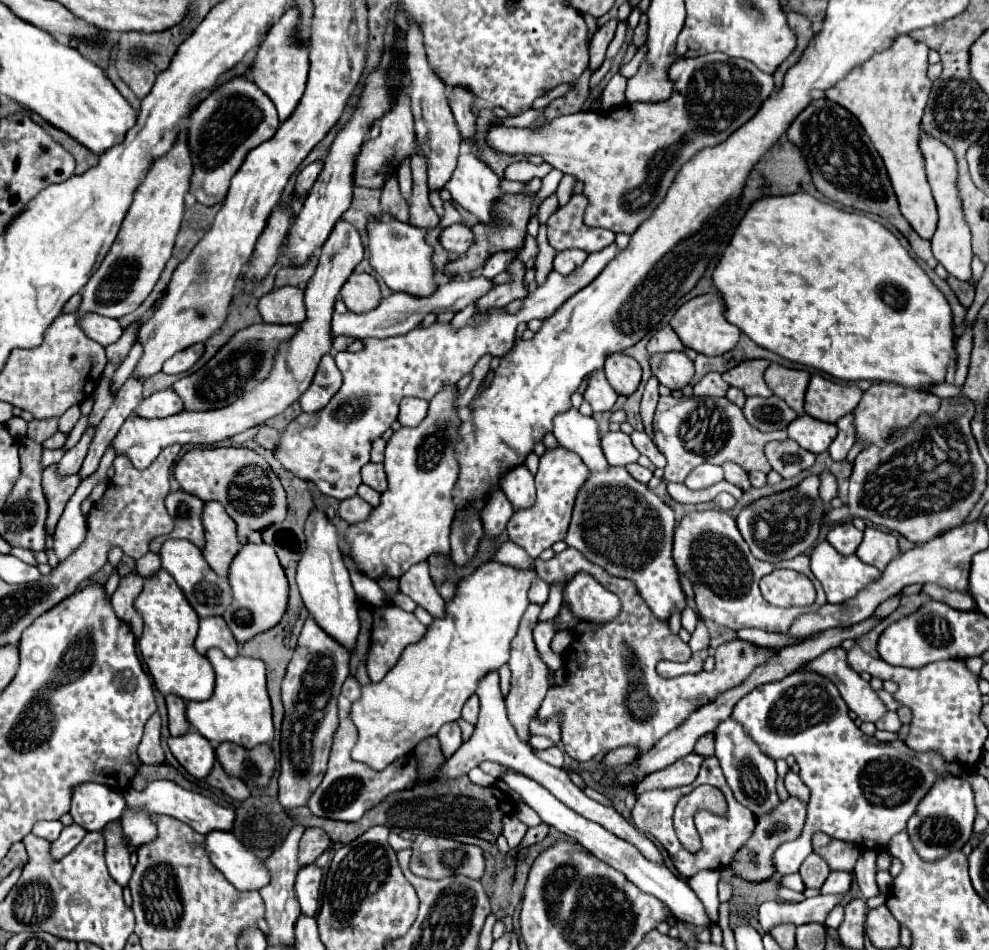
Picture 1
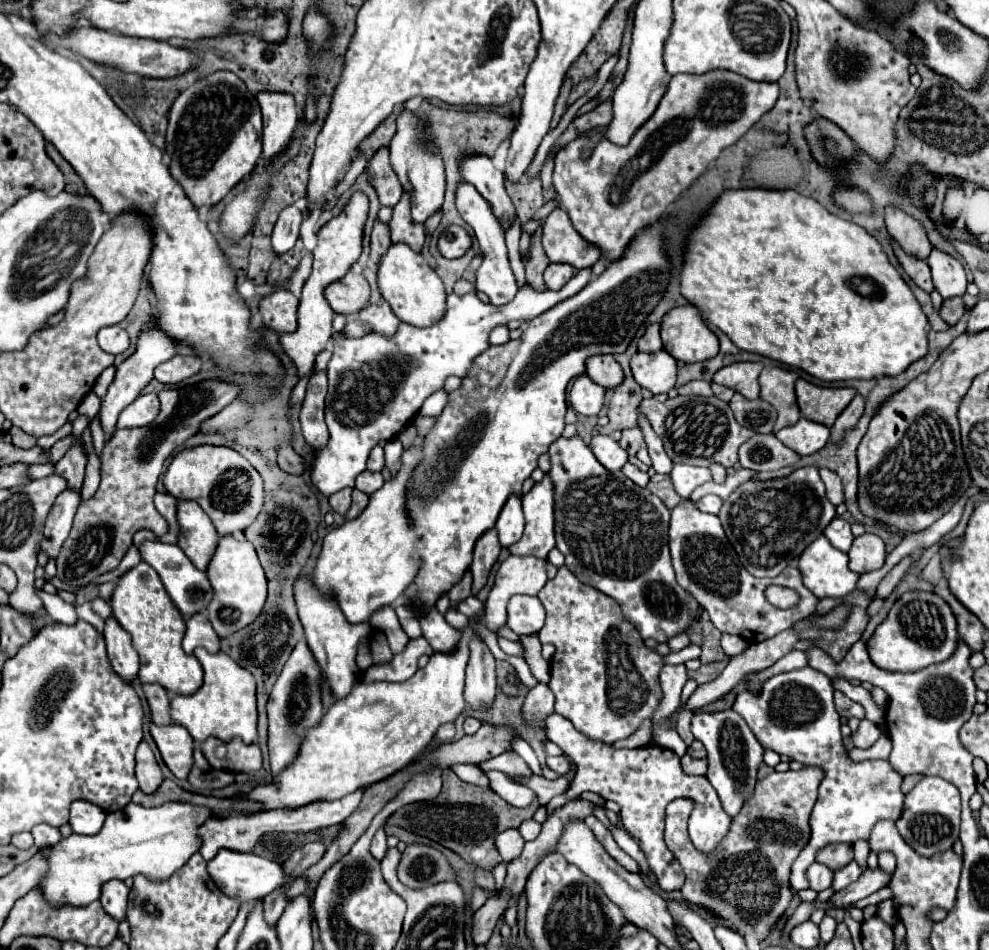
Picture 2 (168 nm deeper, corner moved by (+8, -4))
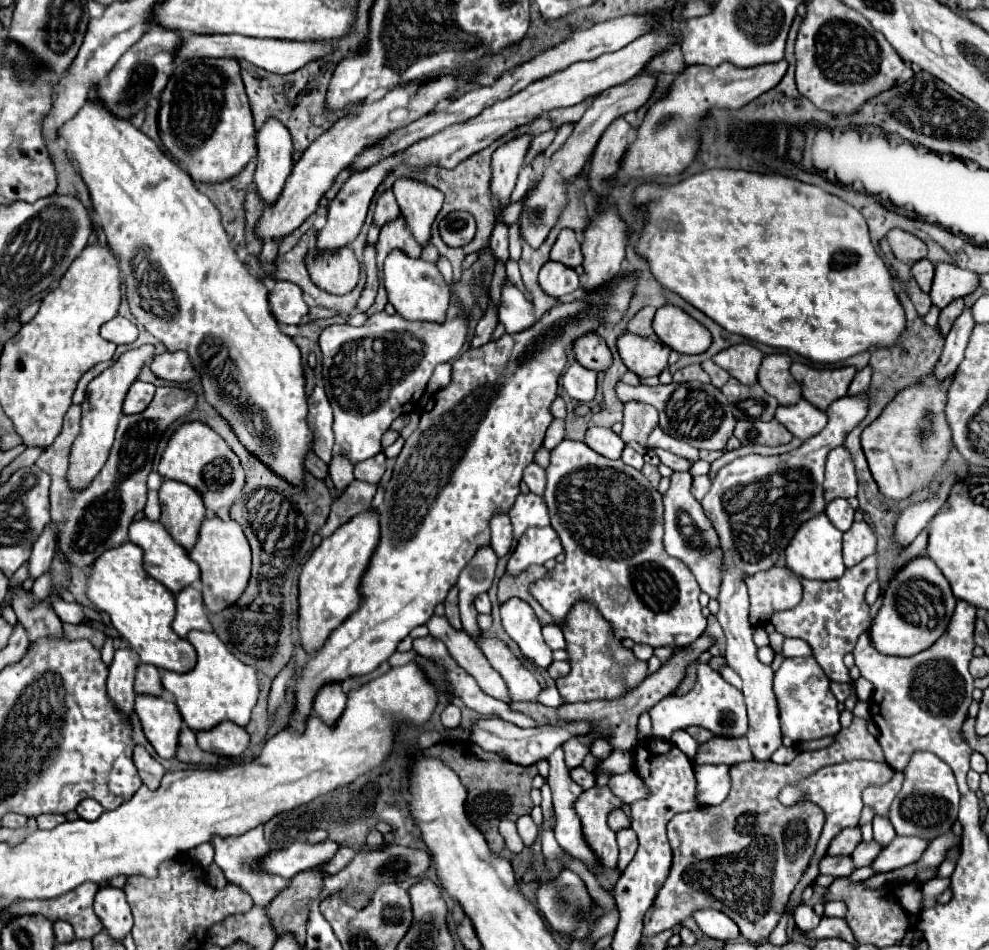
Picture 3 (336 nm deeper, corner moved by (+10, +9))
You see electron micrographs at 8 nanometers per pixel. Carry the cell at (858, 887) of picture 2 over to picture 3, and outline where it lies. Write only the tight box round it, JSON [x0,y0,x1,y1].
[873,837,929,871]

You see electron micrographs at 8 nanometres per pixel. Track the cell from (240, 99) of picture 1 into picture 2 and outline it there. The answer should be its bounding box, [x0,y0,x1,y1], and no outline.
[167,72,263,206]

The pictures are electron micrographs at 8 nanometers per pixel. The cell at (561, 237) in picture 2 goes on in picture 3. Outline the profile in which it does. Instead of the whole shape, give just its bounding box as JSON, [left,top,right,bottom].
[551,229,583,269]

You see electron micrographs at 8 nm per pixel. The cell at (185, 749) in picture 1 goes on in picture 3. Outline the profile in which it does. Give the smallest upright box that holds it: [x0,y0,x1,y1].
[135,695,183,759]

